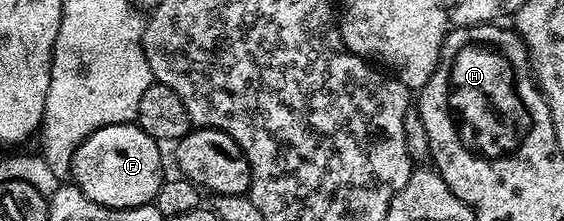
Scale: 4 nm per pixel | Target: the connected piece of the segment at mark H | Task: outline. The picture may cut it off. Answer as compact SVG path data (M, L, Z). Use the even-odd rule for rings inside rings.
M476 38L476 40L468 40L466 44L460 44L456 48L456 52L452 54L452 74L454 74L454 82L446 82L446 102L452 102L452 110L454 110L454 118L456 122L462 122L464 116L468 118L468 122L472 122L480 132L480 144L496 154L508 146L514 144L514 134L516 132L534 132L534 128L530 128L530 122L534 122L534 118L530 118L528 104L522 98L520 92L520 82L518 82L518 66L514 60L514 54L498 52L498 38L494 42L494 46L490 46L494 38Z

